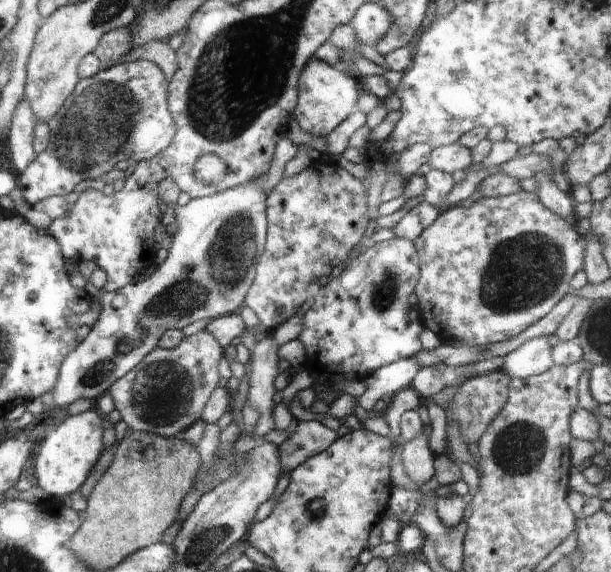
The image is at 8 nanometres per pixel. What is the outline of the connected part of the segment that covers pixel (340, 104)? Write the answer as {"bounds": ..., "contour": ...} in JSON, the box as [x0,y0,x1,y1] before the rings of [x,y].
{"bounds":[292,58,360,137],"contour":[[[312,58],[300,73],[298,99],[292,118],[311,135],[326,137],[346,117],[350,117],[351,113],[357,111],[357,101],[360,94],[360,84],[356,75],[334,69],[328,63]]]}

